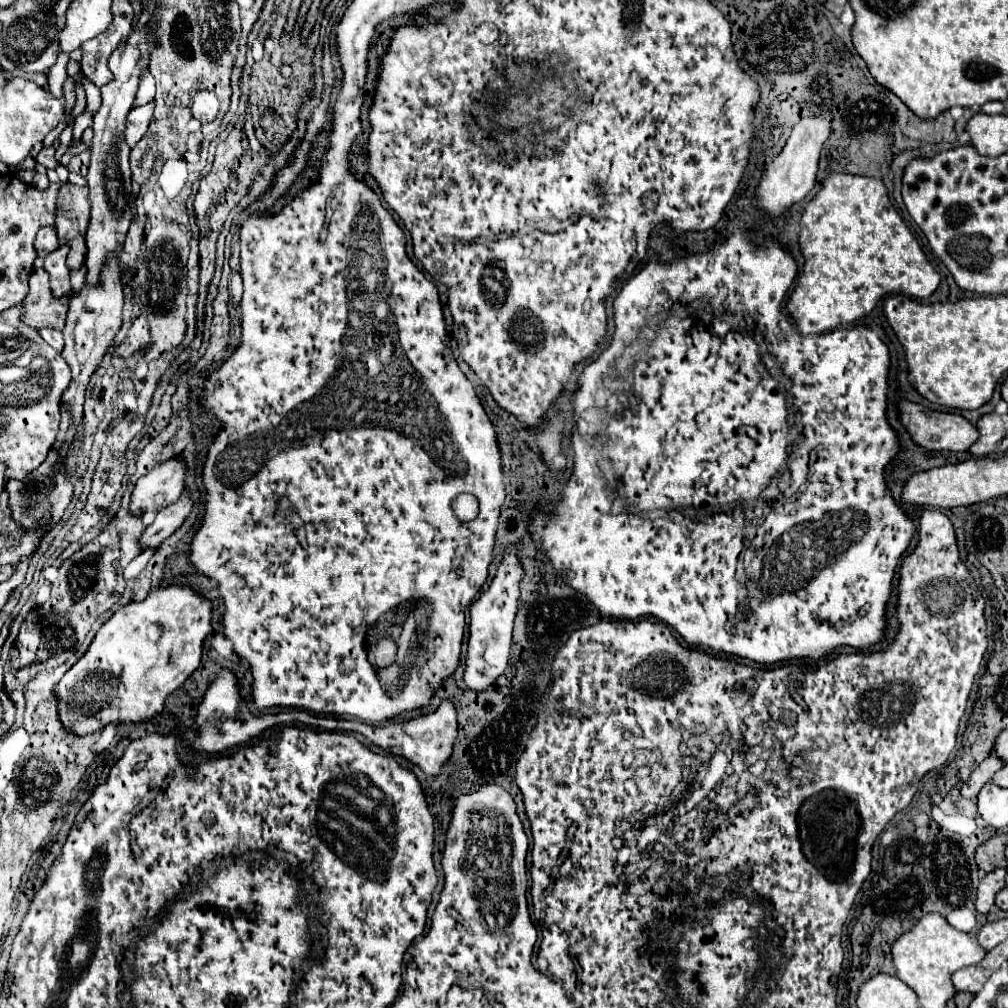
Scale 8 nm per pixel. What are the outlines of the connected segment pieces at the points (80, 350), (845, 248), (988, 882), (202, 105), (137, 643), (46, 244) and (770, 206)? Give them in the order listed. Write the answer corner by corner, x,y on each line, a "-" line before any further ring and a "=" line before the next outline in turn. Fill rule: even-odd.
122,249
118,251
118,255
110,255
106,265
102,267
100,271
100,279
98,279
98,285
92,285
92,283
84,283
82,291
80,293
74,293
70,297
70,311
68,311
68,325
64,327
64,341
66,341
66,347
64,347
64,353
62,357
66,359
66,363
70,365
72,369
72,381
70,381
70,387
68,391
64,393
64,401
72,413
72,421
80,421
82,419
82,405
84,405
84,393
86,393
86,387
90,383
90,377
94,375
94,371
100,367
106,351
110,349
110,345
114,343
114,335
120,331
120,325
122,325
122,305
124,305
124,283
122,283
122,269
120,269
120,255
122,255
=
850,173
830,175
804,209
800,249
804,255
804,267
798,285
786,303
786,309
796,319
796,329
804,335
818,335
836,327
846,327
848,323
868,315
886,295
900,293
926,299
940,285
940,275
930,265
916,237
892,207
888,189
880,179
=
996,869
992,873
988,873
980,885
978,885
978,899
976,899
976,909
980,913
988,913
994,905
994,897
1000,889
1006,887
1006,869
=
198,93
196,95
196,99
194,99
194,103
192,103
192,115
204,125
204,123
210,123
210,121
214,121
216,119
216,115
218,115
218,99
214,97
214,95
204,95
202,97
202,93
=
168,585
154,589
144,601
120,607
96,633
84,657
56,685
60,719
72,733
92,733
112,721
142,721
162,711
164,699
176,691
200,665
204,639
212,633
212,601
190,585
=
54,227
40,229
40,233
36,235
36,251
38,251
38,257
46,257
48,253
52,253
58,247
60,247
60,239
56,235
56,229
=
832,113
826,115
806,115
802,117
794,129
790,139
786,141
782,153
768,165
758,189
756,189
756,207
774,215
784,213
792,203
802,201
806,193
814,187
816,181
816,171
818,171
818,161
822,147
826,139
832,135

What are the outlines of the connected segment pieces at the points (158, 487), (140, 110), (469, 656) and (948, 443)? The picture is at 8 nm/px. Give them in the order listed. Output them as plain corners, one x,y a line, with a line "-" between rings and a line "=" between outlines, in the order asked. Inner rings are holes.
176,455
160,465
156,465
150,473
138,479
132,493
132,513
142,515
146,511
162,509
176,501
184,489
186,479
186,461
=
150,101
148,105
142,105
130,111
126,121
126,141
130,147
134,147
140,141
140,137
148,131
148,125
154,115
154,107
156,107
154,101
=
508,547
490,589
486,589
480,595
480,599
474,601
470,607
470,637
468,637
468,653
466,653
466,669
464,669
464,683
470,691
484,691
492,687
508,665
508,655
512,645
512,623
520,595
518,583
522,575
524,571
516,559
516,547
=
900,401
900,419
906,425
906,429
910,431
912,439
922,445
924,449
930,451
960,451
966,453
976,439
980,437
978,429
962,415
958,413
942,413
942,411
934,411
928,407
922,407
918,403
910,403
910,401

